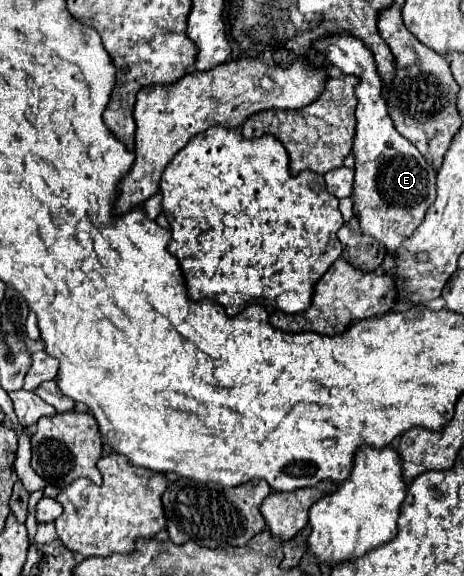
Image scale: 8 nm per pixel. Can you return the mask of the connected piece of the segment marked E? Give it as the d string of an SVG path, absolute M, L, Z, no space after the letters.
M349 33L343 35L333 35L333 37L323 37L315 43L317 51L321 51L333 65L337 65L345 75L355 75L359 77L359 85L355 87L355 97L357 97L357 133L355 133L355 143L353 143L353 155L355 155L355 187L353 187L353 209L355 215L361 221L361 229L375 237L379 243L387 247L387 251L397 251L397 247L403 243L403 239L411 237L411 233L421 225L429 205L435 199L435 171L433 167L425 161L425 157L417 151L417 147L407 141L403 135L397 133L393 127L393 121L387 113L387 103L381 97L381 79L377 75L377 67L373 61L371 51L359 41L353 39Z

